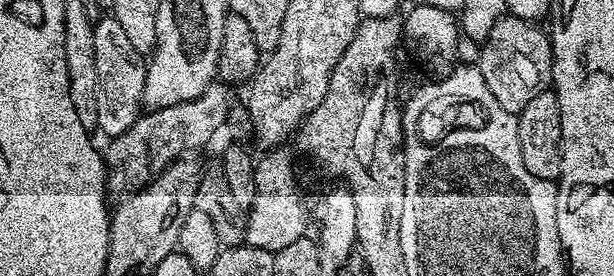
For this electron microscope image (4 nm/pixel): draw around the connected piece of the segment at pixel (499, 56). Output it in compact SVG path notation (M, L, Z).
M504 16L496 20L496 28L492 28L485 42L481 43L479 50L482 51L478 54L476 65L497 103L509 114L516 116L524 108L524 104L529 104L536 96L540 96L540 92L551 89L554 57L549 33L542 28L533 22Z

